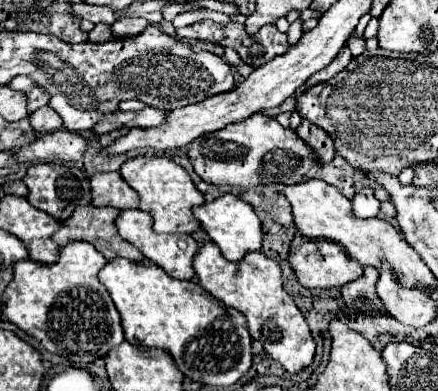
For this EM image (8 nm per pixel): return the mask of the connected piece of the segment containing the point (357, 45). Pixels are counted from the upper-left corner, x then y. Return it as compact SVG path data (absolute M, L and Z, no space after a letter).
M351 34L351 38L347 40L347 46L349 46L353 56L359 56L359 54L365 52L365 38L357 36L357 34Z

